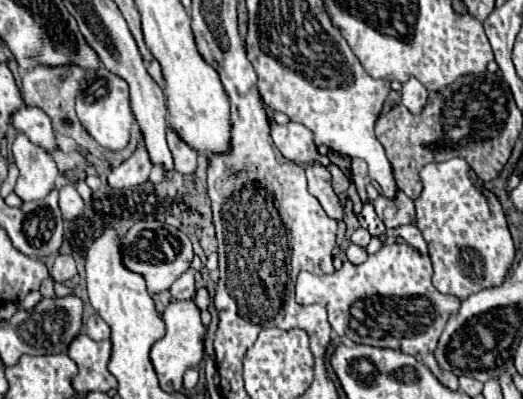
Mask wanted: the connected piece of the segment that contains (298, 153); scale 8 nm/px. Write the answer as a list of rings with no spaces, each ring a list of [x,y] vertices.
[[[265,106],[265,110],[269,112],[269,124],[271,124],[271,138],[275,142],[275,146],[279,148],[279,152],[295,162],[295,164],[311,164],[311,162],[319,162],[323,166],[329,165],[331,162],[327,156],[317,152],[317,146],[313,144],[311,132],[295,122],[289,122],[285,126],[279,126],[273,122],[273,112],[271,108]]]

